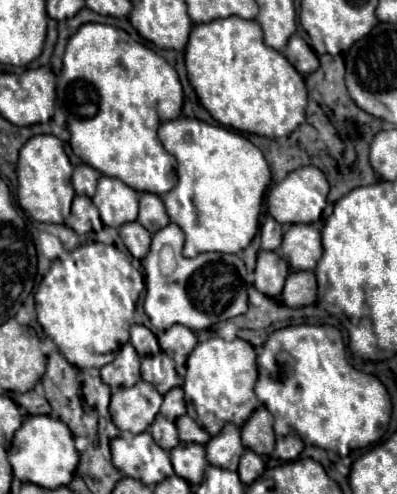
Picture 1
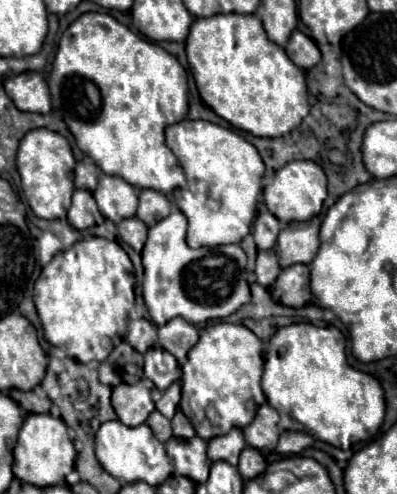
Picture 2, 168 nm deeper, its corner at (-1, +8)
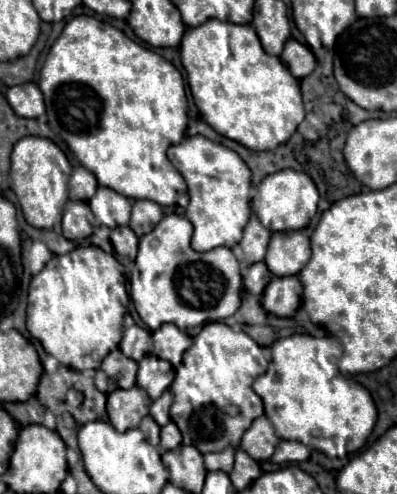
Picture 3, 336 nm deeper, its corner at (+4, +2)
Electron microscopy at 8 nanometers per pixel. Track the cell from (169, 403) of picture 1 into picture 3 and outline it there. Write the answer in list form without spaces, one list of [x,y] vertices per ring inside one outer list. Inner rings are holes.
[[[166,390],[158,400],[152,402],[152,406],[150,406],[150,416],[152,416],[160,426],[164,426],[164,424],[170,422],[170,414],[168,414],[170,406],[172,406],[172,392]]]

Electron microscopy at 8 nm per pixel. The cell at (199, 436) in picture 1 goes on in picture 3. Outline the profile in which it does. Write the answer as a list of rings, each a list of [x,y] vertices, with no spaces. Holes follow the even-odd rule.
[[[168,422],[162,430],[160,430],[160,446],[162,450],[174,450],[182,444],[182,436],[180,430],[174,422]]]

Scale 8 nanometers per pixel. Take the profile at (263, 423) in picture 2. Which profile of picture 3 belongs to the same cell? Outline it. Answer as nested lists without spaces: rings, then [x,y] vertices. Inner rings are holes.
[[[260,416],[244,432],[240,448],[260,462],[260,460],[268,460],[274,454],[278,442],[280,440],[274,434],[274,426],[270,424],[270,420],[266,416]]]

